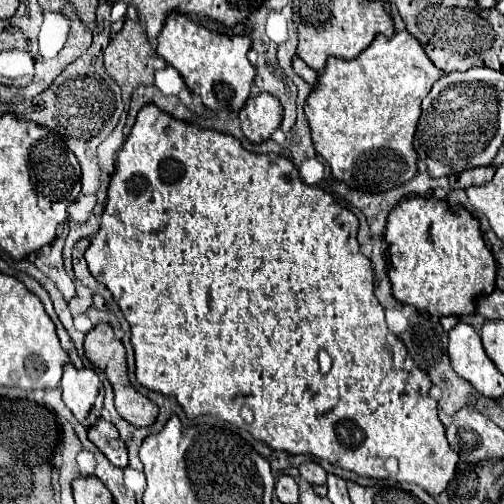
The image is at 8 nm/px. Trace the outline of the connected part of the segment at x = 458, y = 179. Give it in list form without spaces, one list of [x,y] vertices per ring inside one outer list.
[[[475,167],[475,169],[467,169],[459,175],[451,175],[449,183],[453,189],[467,189],[471,185],[483,185],[489,183],[493,179],[495,167]]]

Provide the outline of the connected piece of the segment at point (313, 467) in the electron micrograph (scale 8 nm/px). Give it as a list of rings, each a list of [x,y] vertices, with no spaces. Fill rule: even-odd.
[[[305,461],[303,465],[299,465],[299,473],[301,477],[311,483],[311,485],[325,485],[325,479],[327,479],[327,473],[321,465],[317,465],[315,461]]]

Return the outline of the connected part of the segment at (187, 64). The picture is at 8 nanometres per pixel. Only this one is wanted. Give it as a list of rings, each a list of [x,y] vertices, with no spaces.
[[[171,11],[171,15],[167,15],[161,35],[157,37],[157,55],[163,57],[167,65],[175,67],[189,91],[201,97],[203,105],[213,111],[239,111],[245,105],[249,97],[249,87],[255,77],[255,69],[247,59],[249,47],[251,41],[247,35],[229,37],[213,33],[205,27],[195,25],[189,17],[177,11]]]

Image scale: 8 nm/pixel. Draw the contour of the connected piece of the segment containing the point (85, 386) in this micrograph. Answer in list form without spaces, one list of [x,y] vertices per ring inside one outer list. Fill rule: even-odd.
[[[73,365],[65,367],[63,379],[63,401],[85,427],[93,427],[103,409],[103,383],[93,369],[75,369]]]

